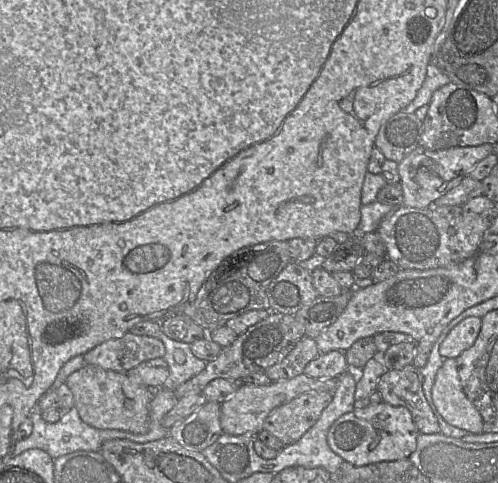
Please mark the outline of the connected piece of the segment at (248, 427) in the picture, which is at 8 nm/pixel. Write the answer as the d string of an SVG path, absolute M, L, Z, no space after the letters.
M303 373L290 379L272 381L267 385L240 383L235 392L221 403L220 424L222 433L229 435L249 434L256 437L258 432L263 429L264 420L272 410L307 392L333 392L338 385L338 379L339 377L314 378Z

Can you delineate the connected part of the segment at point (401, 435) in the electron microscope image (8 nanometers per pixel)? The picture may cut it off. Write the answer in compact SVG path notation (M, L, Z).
M381 401L339 417L330 427L327 441L330 448L344 461L364 466L409 458L416 449L418 434L420 432L406 407Z

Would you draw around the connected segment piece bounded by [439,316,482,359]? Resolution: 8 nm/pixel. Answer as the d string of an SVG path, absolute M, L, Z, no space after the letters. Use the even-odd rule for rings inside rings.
M469 316L457 324L447 335L439 348L440 355L445 358L457 358L476 341L482 320L477 316Z

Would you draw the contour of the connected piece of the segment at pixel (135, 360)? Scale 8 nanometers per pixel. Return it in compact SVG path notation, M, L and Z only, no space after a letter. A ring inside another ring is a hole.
M128 331L120 338L97 345L83 356L85 364L116 372L128 372L144 361L163 358L164 355L165 346L161 340Z

